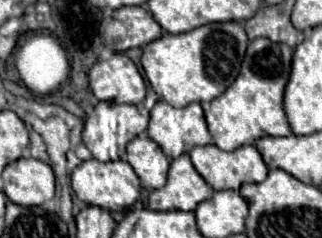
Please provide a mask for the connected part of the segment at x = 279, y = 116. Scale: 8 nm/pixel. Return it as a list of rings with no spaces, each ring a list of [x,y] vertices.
[[[270,39],[250,41],[238,79],[218,99],[214,99],[206,105],[206,123],[208,123],[208,131],[212,135],[212,143],[216,147],[220,147],[222,151],[234,151],[242,145],[252,145],[262,135],[290,135],[292,133],[290,125],[286,121],[284,105],[282,105],[284,89],[286,89],[286,83],[288,83],[288,77],[290,77],[292,53],[294,51],[286,43],[274,43]]]

